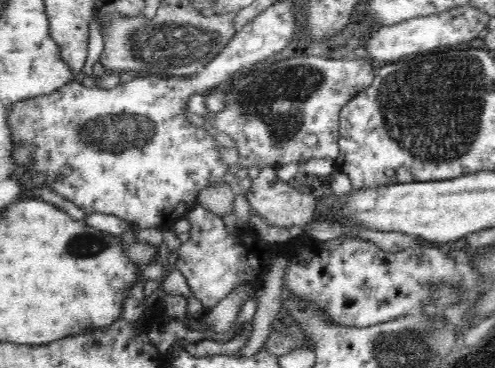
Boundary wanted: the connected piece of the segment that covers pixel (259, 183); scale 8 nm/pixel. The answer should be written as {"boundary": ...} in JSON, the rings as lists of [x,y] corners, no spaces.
{"boundary":[[[265,166],[260,169],[257,178],[252,180],[249,188],[249,204],[251,204],[252,212],[257,214],[259,218],[267,220],[267,224],[277,226],[277,228],[291,228],[291,226],[300,226],[306,229],[305,224],[314,221],[316,199],[312,193],[300,192],[293,187],[291,182],[280,181],[277,179],[275,168]]]}

